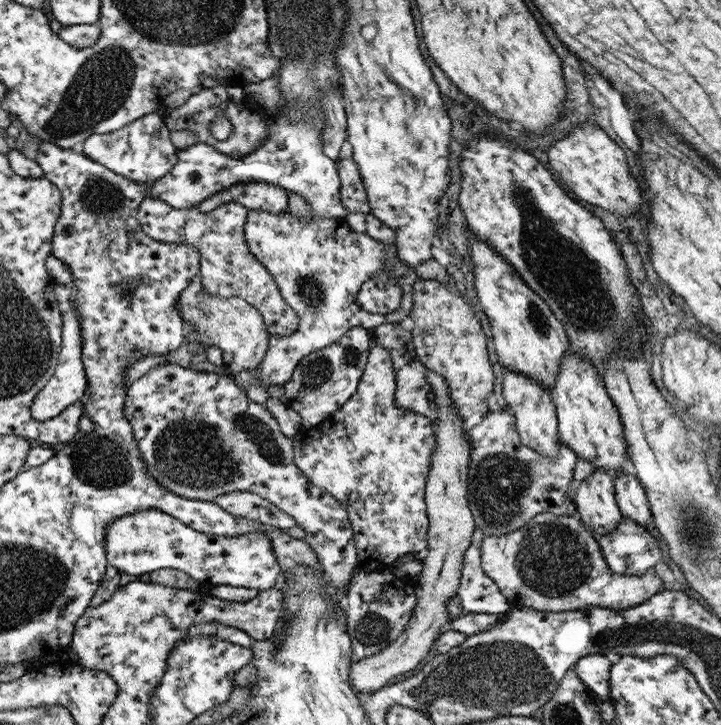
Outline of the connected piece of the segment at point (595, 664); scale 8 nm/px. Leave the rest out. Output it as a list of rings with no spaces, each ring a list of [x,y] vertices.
[[[588,654],[578,662],[572,669],[587,688],[594,691],[598,697],[610,700],[610,670],[612,663],[602,654]]]

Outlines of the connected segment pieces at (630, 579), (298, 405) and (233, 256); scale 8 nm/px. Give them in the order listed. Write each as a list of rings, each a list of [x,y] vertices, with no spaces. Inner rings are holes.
[[[551,512],[537,514],[518,530],[498,536],[486,534],[481,542],[481,567],[497,583],[511,607],[533,608],[540,612],[566,612],[596,606],[626,610],[664,590],[660,577],[653,570],[640,576],[612,572],[601,553],[599,542],[590,530],[582,526],[578,516],[558,516]]]
[[[354,327],[330,346],[315,350],[298,361],[290,378],[282,386],[281,399],[301,416],[301,430],[316,427],[351,398],[373,347],[371,332],[362,327]]]
[[[146,197],[138,210],[138,222],[144,234],[164,244],[188,244],[200,254],[199,275],[203,290],[212,297],[223,300],[230,297],[243,298],[248,304],[258,310],[264,319],[265,332],[289,336],[298,330],[298,316],[287,305],[275,278],[258,259],[250,254],[244,240],[244,227],[249,211],[237,203],[218,206],[216,210],[202,214],[197,208],[176,210],[158,198]]]

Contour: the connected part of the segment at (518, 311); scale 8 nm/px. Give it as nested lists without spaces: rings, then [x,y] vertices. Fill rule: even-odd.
[[[464,225],[468,249],[475,262],[475,290],[482,309],[488,316],[498,360],[504,368],[541,382],[545,388],[553,388],[562,359],[569,350],[569,338],[562,323],[554,316],[550,306],[542,300],[488,243],[480,241],[469,227]]]

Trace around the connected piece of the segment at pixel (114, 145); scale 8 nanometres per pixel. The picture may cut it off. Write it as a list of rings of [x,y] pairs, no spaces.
[[[154,112],[133,120],[121,129],[86,137],[80,151],[86,158],[91,158],[122,177],[138,183],[153,183],[169,174],[177,163],[178,148],[171,141],[170,131],[163,118]]]

